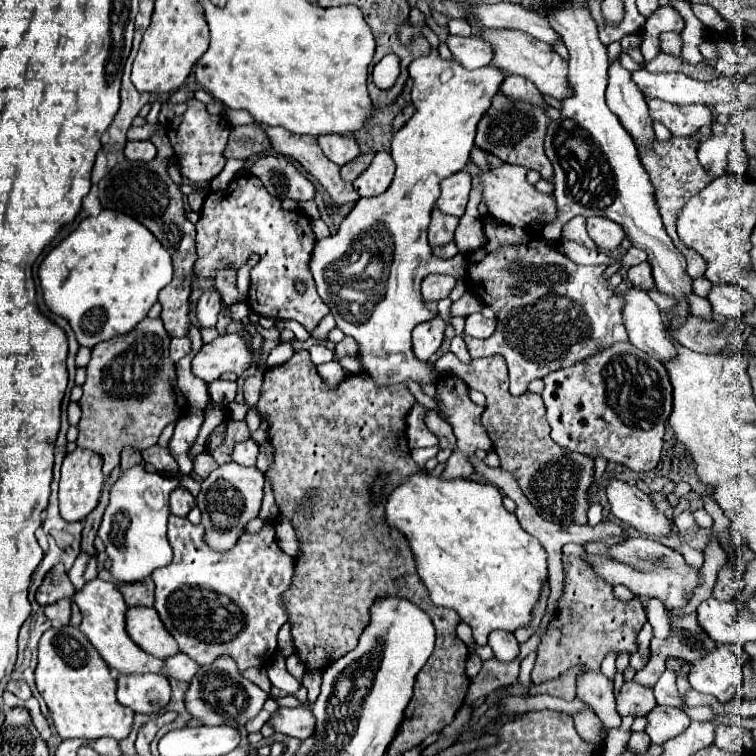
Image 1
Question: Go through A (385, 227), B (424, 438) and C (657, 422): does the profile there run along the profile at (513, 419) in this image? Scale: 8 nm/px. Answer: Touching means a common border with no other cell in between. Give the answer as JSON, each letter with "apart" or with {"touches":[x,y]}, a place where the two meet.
{"A":{"touches":[435,369]},"B":"apart","C":{"touches":[555,441]}}

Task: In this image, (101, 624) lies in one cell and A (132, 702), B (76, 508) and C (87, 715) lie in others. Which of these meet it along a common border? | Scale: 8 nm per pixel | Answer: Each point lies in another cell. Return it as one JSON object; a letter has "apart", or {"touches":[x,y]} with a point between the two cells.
{"A":{"touches":[138,673]},"B":"apart","C":{"touches":[96,649]}}

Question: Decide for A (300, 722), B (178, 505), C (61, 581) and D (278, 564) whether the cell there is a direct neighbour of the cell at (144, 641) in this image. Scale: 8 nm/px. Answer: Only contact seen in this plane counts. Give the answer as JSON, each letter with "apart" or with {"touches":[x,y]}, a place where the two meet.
{"A":"apart","B":"apart","C":"apart","D":{"touches":[166,629]}}

